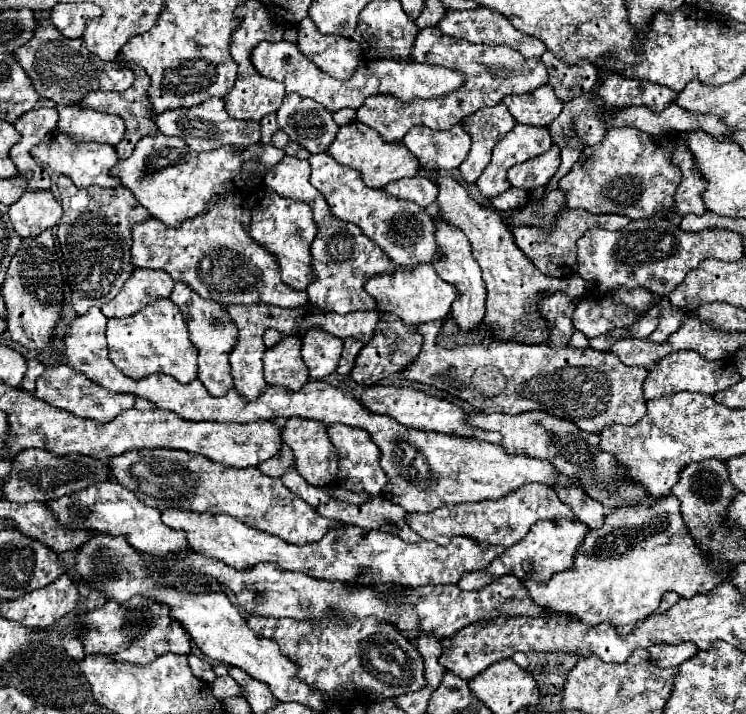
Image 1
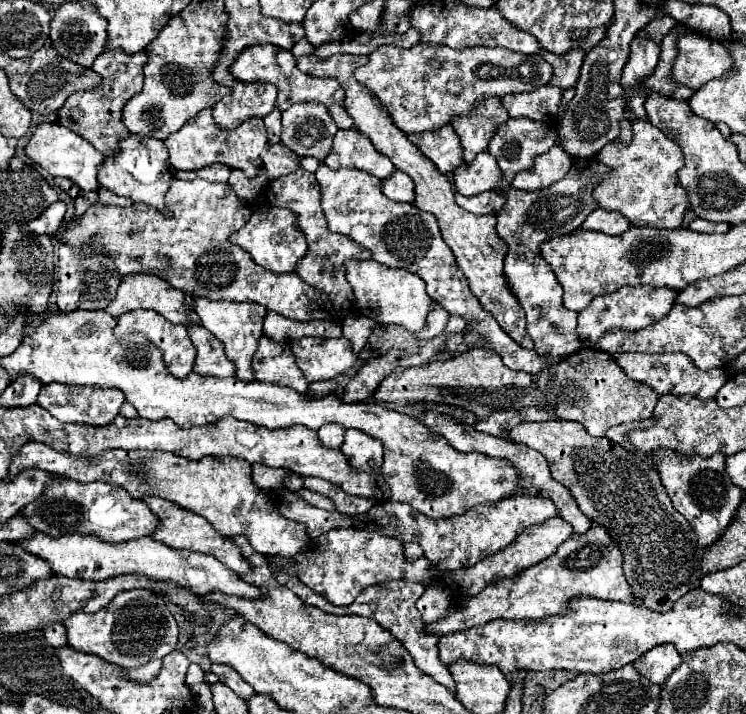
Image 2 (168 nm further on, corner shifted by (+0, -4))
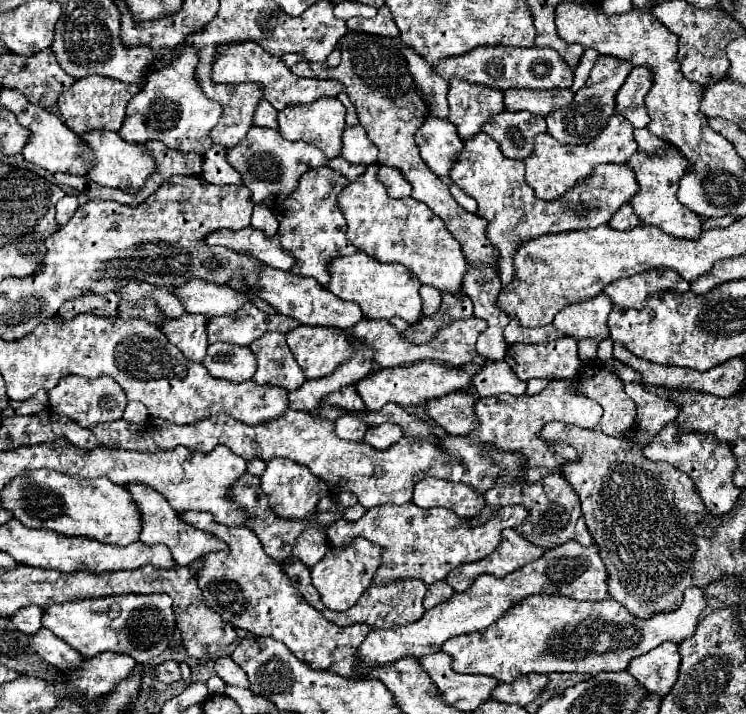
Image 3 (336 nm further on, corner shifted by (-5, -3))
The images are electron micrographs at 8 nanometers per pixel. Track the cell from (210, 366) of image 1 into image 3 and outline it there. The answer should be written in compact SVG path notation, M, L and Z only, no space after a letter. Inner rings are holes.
M213 343L207 347L203 365L213 377L243 383L255 373L255 355L243 345Z

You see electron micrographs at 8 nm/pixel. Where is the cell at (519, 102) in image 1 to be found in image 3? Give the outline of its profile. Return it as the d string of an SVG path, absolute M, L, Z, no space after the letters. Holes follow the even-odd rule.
M505 89L505 109L509 111L529 111L535 115L549 115L551 111L565 107L573 101L571 89L551 89L551 91L531 91L531 89Z

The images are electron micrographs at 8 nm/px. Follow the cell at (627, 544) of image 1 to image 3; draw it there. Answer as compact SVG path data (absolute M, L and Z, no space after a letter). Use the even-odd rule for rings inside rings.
M567 541L555 549L543 553L541 559L527 563L511 575L479 575L475 583L463 591L453 593L445 603L425 611L417 623L403 625L399 629L373 629L357 653L357 667L351 679L359 679L369 673L371 667L381 667L401 657L423 657L441 649L441 645L457 635L467 635L487 629L495 619L509 611L511 605L529 595L565 595L581 601L601 601L607 599L607 569L599 557L597 545L583 547L575 541Z

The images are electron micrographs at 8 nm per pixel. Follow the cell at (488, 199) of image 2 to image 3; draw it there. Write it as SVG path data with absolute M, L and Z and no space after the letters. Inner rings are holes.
M455 183L451 185L451 195L455 197L455 201L465 209L465 211L469 211L469 213L475 213L475 209L477 209L477 203L473 201L473 197L469 197L467 193L463 193L463 189L459 189Z

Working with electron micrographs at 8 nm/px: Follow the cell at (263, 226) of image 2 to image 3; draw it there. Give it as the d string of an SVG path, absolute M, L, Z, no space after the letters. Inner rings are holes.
M245 227L239 231L229 231L229 229L213 231L203 241L211 247L223 245L241 255L251 255L257 261L281 271L289 271L293 267L293 257L287 255L279 245L279 235L267 239L263 231L257 231L253 227Z

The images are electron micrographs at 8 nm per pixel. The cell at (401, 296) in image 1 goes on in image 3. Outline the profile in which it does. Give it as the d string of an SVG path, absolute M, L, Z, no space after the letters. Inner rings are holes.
M353 253L349 257L337 257L333 261L327 263L327 269L329 269L329 283L325 285L327 291L331 291L333 295L337 295L339 299L345 299L345 301L355 301L363 315L367 319L391 319L391 317L401 317L409 323L417 323L419 317L421 317L421 297L419 297L419 279L403 265L399 263L381 263L381 261L375 261L373 257L365 255L365 253Z

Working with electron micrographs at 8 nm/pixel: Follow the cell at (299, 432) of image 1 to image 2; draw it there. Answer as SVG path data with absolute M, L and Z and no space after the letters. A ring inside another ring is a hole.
M326 424L316 434L318 434L318 440L322 442L322 446L326 446L326 448L340 448L340 444L344 440L344 430L346 430L344 426Z

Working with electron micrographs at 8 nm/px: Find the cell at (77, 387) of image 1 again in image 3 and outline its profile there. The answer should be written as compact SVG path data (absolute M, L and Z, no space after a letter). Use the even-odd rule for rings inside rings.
M67 375L67 377L63 377L63 381L59 381L57 387L53 387L49 391L49 405L59 415L65 415L65 417L73 419L75 423L79 423L81 427L91 429L99 423L111 423L111 421L121 419L123 411L127 407L127 397L125 397L123 389L119 387L119 383L111 377L87 379L87 377L79 377L79 375Z

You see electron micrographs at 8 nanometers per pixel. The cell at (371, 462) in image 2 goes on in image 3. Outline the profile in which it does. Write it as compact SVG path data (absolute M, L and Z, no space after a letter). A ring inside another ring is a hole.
M383 423L379 427L369 427L365 435L365 443L373 445L375 449L387 449L403 437L403 429L393 423Z

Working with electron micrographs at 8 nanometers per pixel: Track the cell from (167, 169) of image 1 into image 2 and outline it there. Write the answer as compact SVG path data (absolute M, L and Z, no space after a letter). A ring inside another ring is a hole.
M130 134L126 140L120 142L120 152L114 158L106 158L106 162L98 168L98 182L102 188L118 194L128 196L132 202L142 202L148 206L154 206L164 216L170 216L170 210L166 210L164 196L174 180L174 172L170 170L168 160L168 148L158 138L142 138L138 134Z

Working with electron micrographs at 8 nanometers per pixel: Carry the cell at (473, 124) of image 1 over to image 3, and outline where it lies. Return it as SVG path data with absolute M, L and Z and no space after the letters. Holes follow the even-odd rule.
M449 81L449 121L457 127L461 139L469 139L481 131L481 125L495 113L505 109L503 93L491 87L467 83L467 81Z

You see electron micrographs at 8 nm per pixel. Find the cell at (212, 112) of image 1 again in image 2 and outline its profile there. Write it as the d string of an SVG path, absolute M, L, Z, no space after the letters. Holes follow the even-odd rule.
M212 106L202 110L202 114L194 118L194 122L188 122L186 126L182 126L182 130L170 134L170 138L164 140L166 148L170 150L170 164L176 170L198 170L212 162L220 162L230 168L240 168L246 176L256 176L258 168L262 166L268 170L268 178L274 180L298 168L298 156L290 148L282 144L278 146L268 144L262 118L248 118L234 130L222 130L222 126L214 122L212 110L214 110Z

